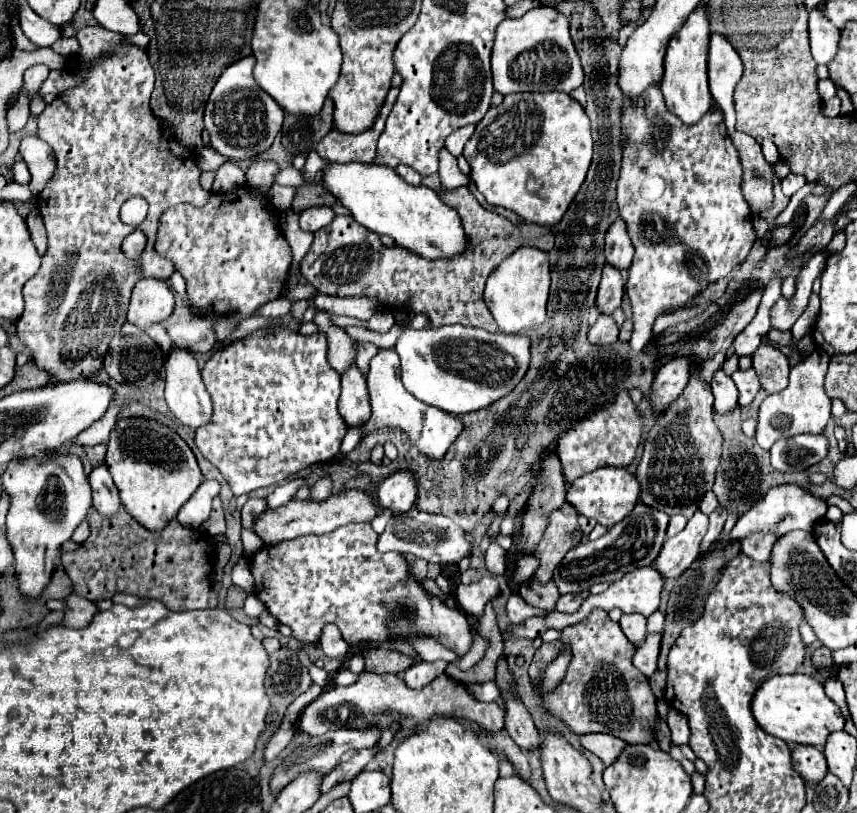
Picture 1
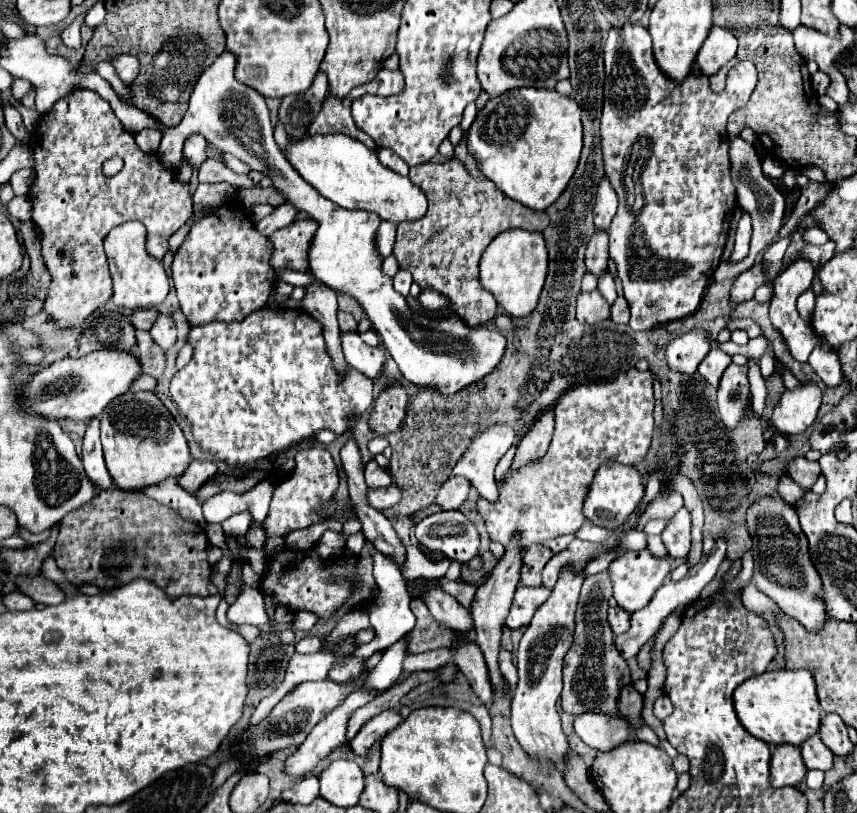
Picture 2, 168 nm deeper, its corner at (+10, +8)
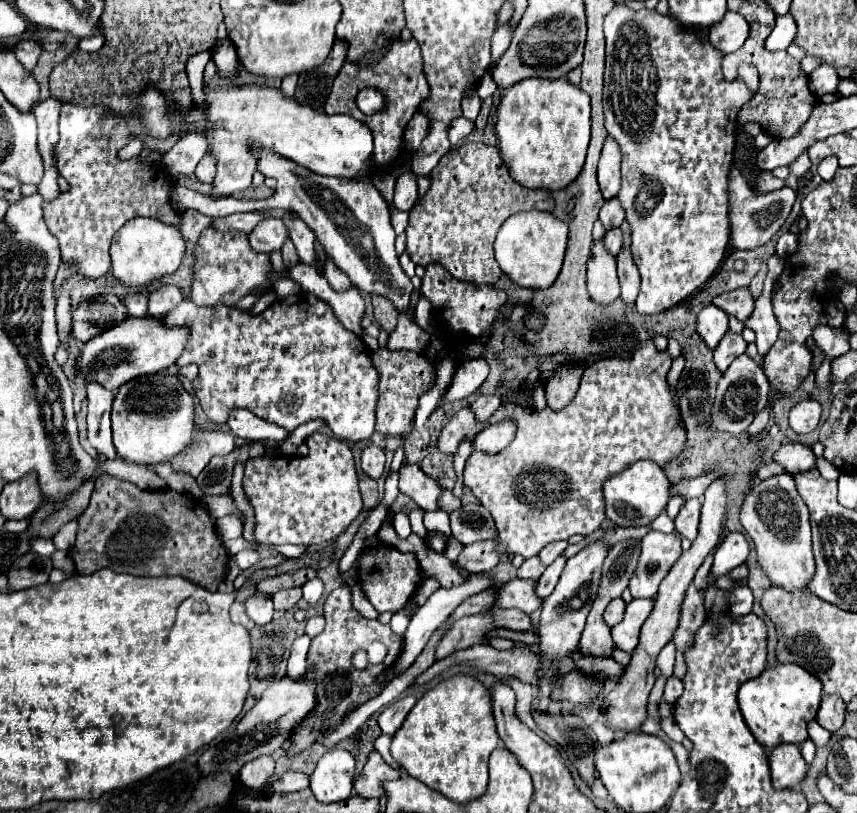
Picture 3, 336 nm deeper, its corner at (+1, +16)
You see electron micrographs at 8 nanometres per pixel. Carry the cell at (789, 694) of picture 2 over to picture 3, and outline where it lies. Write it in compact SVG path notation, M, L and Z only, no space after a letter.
M778 664L776 668L766 668L758 678L744 682L738 690L738 704L740 704L742 716L748 724L748 728L752 730L752 734L756 736L756 740L760 740L760 744L766 746L768 750L778 746L778 744L786 744L786 742L802 744L808 738L806 726L808 726L808 722L812 722L816 718L820 702L822 702L820 680L798 664Z

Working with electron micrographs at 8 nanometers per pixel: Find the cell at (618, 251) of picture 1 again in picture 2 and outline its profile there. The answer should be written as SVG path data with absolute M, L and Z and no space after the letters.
M603 176L597 184L597 192L595 192L595 206L593 206L593 216L595 216L595 226L607 230L613 216L617 212L617 194L611 188L611 182L607 180L607 176Z

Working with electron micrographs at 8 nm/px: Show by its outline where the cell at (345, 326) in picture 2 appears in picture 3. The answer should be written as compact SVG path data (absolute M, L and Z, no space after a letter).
M328 258L328 264L326 264L326 274L324 274L324 278L326 278L328 284L330 284L332 288L336 288L336 290L346 290L346 286L350 284L348 276L342 274L342 272L334 266L334 262L332 262L330 258Z

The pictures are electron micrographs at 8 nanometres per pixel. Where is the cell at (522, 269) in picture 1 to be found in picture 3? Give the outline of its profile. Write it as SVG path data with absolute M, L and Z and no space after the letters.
M530 210L514 214L502 224L496 236L494 244L496 262L514 284L528 290L546 290L558 278L566 252L566 238L568 238L568 226L550 212Z

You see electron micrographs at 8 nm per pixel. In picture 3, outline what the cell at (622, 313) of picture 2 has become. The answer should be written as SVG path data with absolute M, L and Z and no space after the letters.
M630 248L622 250L618 256L618 278L620 278L620 286L622 286L620 298L626 304L634 304L636 296L638 296L638 288L640 288L640 274L636 272L636 264L632 262Z

